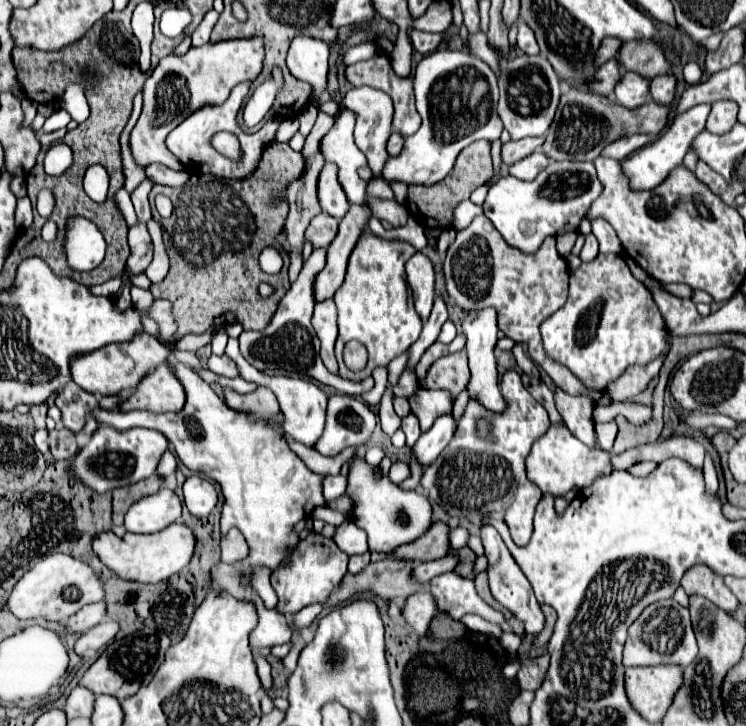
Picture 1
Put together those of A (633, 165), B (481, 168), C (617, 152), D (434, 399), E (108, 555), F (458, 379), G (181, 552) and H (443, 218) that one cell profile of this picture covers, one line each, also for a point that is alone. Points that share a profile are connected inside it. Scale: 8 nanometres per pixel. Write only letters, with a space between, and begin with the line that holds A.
A
B H
C
D
E G
F

